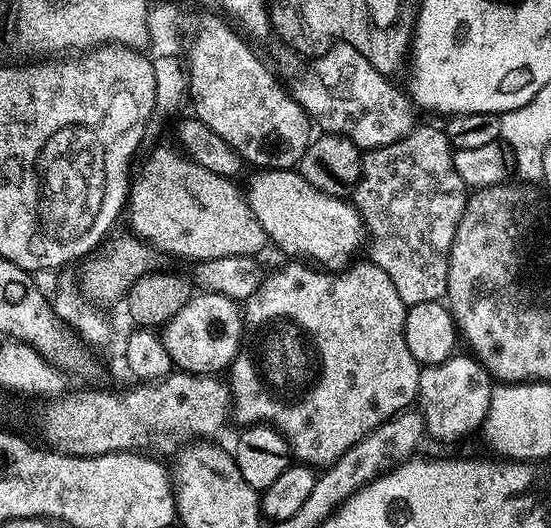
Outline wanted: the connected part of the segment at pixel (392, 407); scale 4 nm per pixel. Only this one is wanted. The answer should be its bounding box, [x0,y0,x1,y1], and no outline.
[228,260,420,468]

